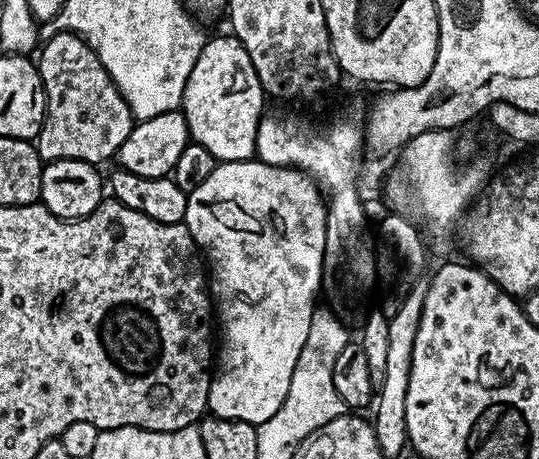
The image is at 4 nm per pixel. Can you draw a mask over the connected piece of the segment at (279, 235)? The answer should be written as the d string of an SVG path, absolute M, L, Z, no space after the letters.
M252 158L249 160L224 160L216 163L213 174L197 186L197 190L187 193L185 218L189 234L195 240L195 247L200 249L202 255L209 261L209 292L217 301L217 324L223 327L223 341L217 344L217 371L214 373L209 386L207 399L207 412L217 418L249 422L258 425L277 410L281 410L281 402L285 402L285 394L289 394L289 378L293 378L293 366L297 366L297 358L301 354L301 346L305 346L305 337L309 335L309 318L317 306L315 295L321 292L323 282L323 259L325 258L325 226L327 225L327 201L321 195L318 184L297 168L273 166L264 160Z

